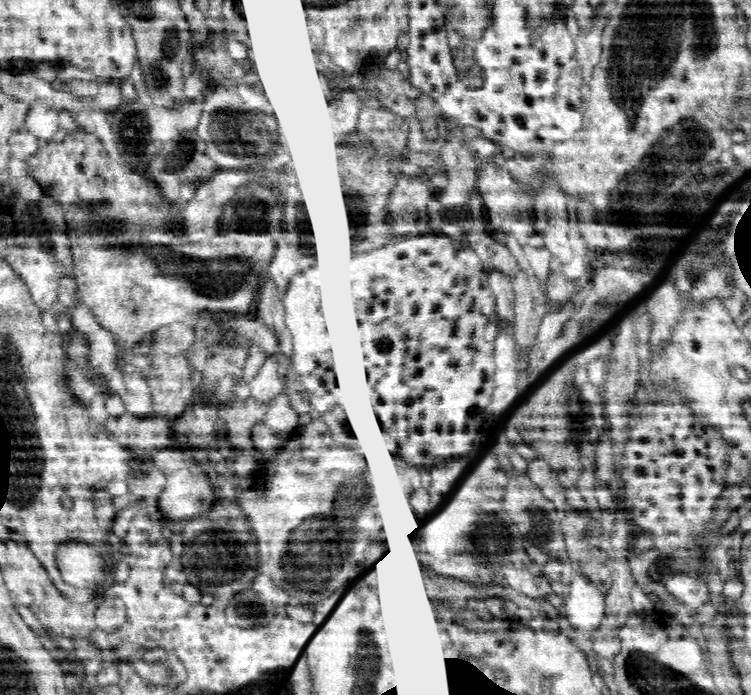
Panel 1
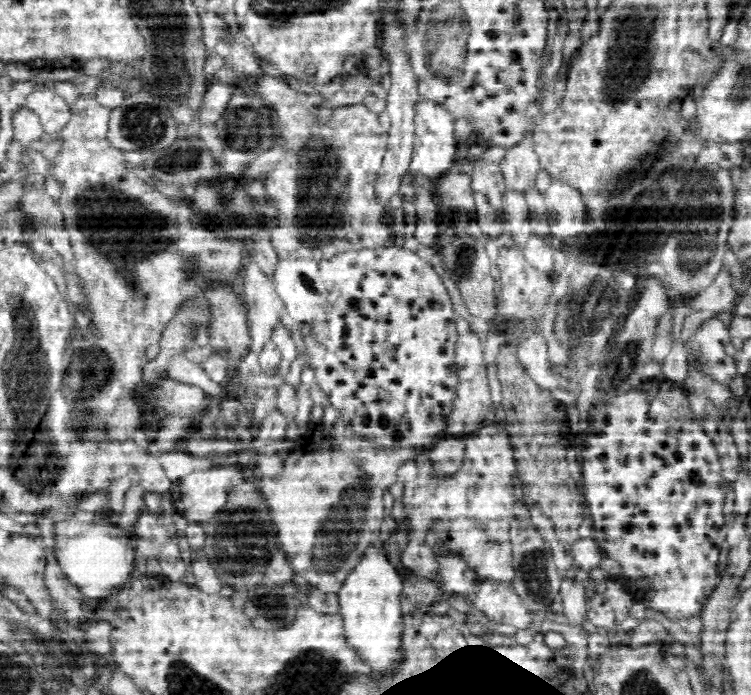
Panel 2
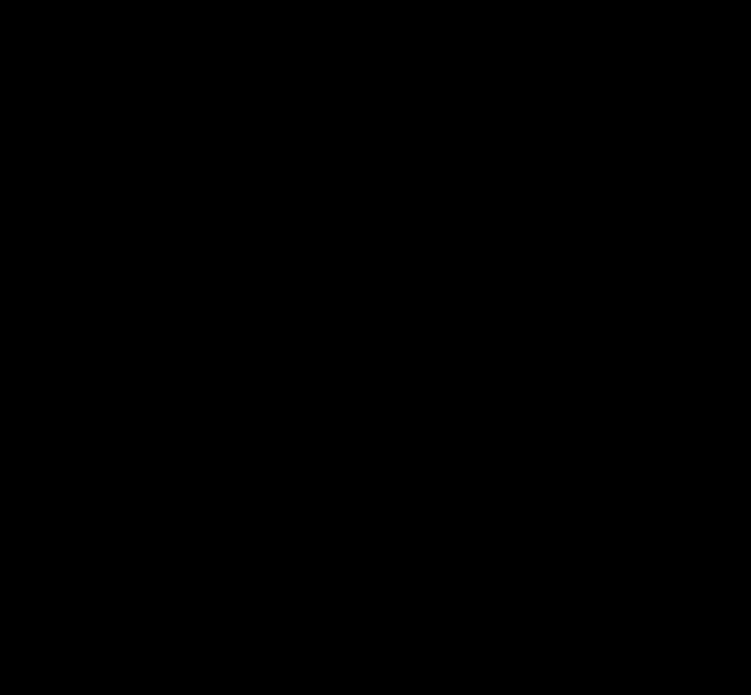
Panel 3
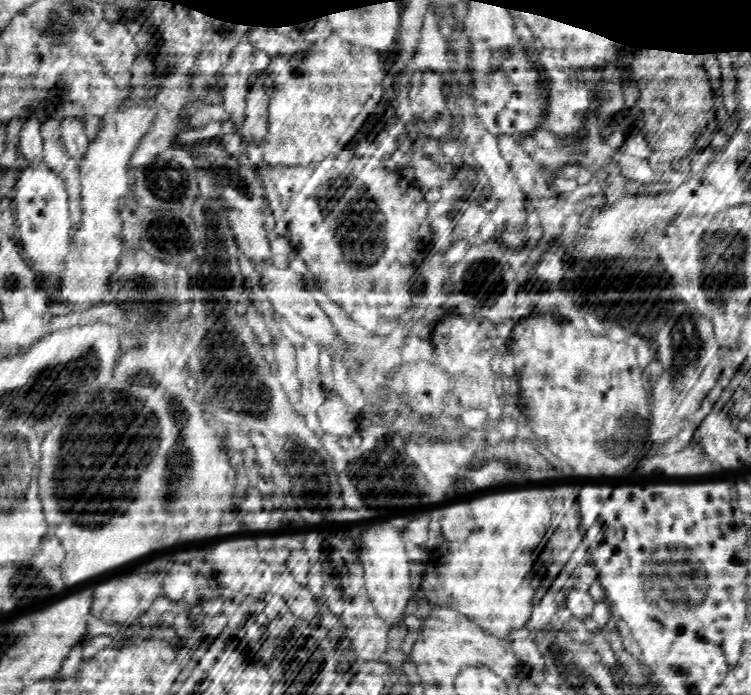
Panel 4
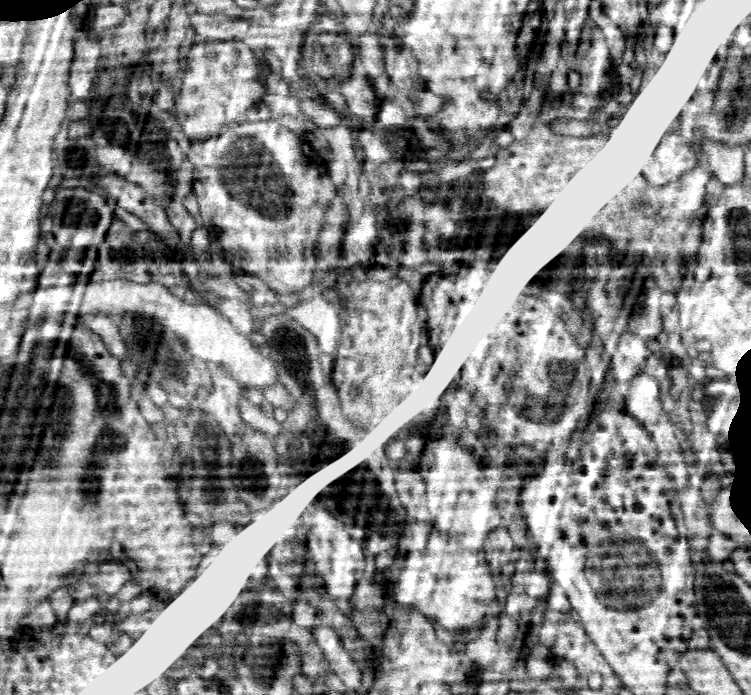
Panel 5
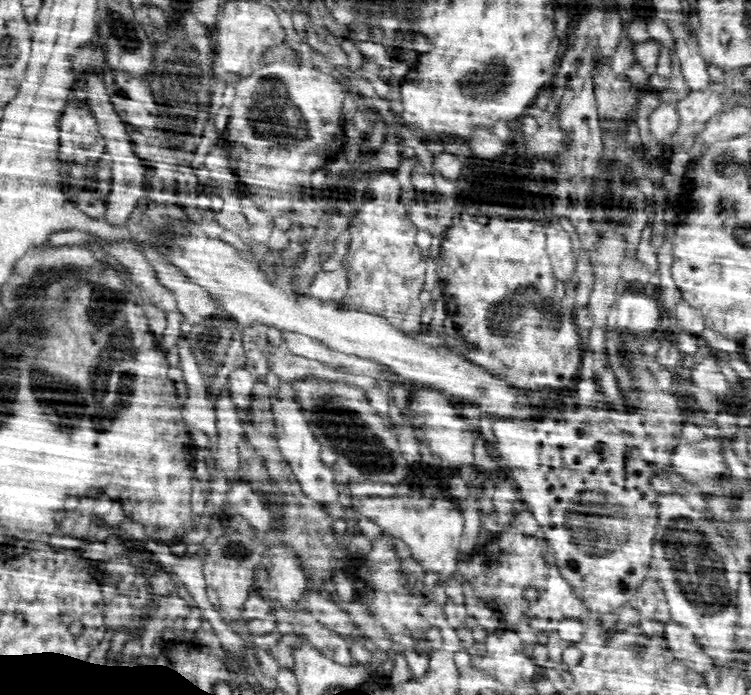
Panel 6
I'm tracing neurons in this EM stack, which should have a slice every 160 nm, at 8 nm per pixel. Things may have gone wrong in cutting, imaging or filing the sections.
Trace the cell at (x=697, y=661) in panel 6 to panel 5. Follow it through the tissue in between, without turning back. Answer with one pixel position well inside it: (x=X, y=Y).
(x=708, y=674)

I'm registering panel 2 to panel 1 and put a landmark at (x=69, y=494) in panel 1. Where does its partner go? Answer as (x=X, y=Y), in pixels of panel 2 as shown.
(x=91, y=484)

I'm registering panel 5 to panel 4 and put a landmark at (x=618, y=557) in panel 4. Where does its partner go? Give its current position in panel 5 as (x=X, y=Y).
(x=568, y=549)

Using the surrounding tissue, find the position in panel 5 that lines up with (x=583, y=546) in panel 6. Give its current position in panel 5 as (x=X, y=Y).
(x=613, y=604)

